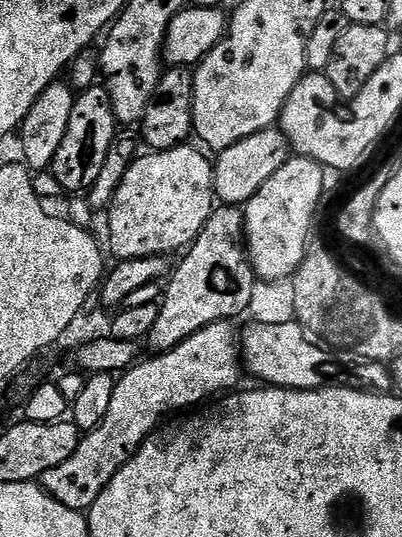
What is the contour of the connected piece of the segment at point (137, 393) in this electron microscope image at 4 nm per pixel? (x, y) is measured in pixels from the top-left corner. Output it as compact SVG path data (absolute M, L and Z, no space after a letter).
M229 321L212 323L199 329L199 333L187 337L177 347L149 357L153 359L142 358L134 363L117 379L107 417L103 417L100 425L82 438L75 453L71 453L63 465L55 465L55 469L47 469L47 473L41 475L41 488L52 499L59 501L59 505L67 505L67 509L82 513L88 512L89 507L95 505L99 493L107 489L111 477L115 477L115 473L127 465L147 436L162 426L166 417L204 404L204 399L216 391L232 392L243 376L239 335L237 331L233 332L233 326Z

